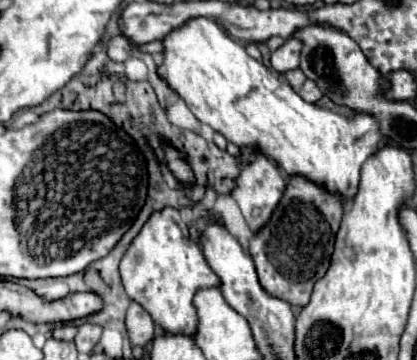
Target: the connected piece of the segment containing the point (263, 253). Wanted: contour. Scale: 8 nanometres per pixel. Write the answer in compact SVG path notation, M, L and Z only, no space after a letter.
M289 176L273 216L249 242L259 282L269 294L297 306L305 306L309 302L315 282L321 280L329 268L343 206L345 202L341 194L315 188L315 184L307 182L305 176Z

